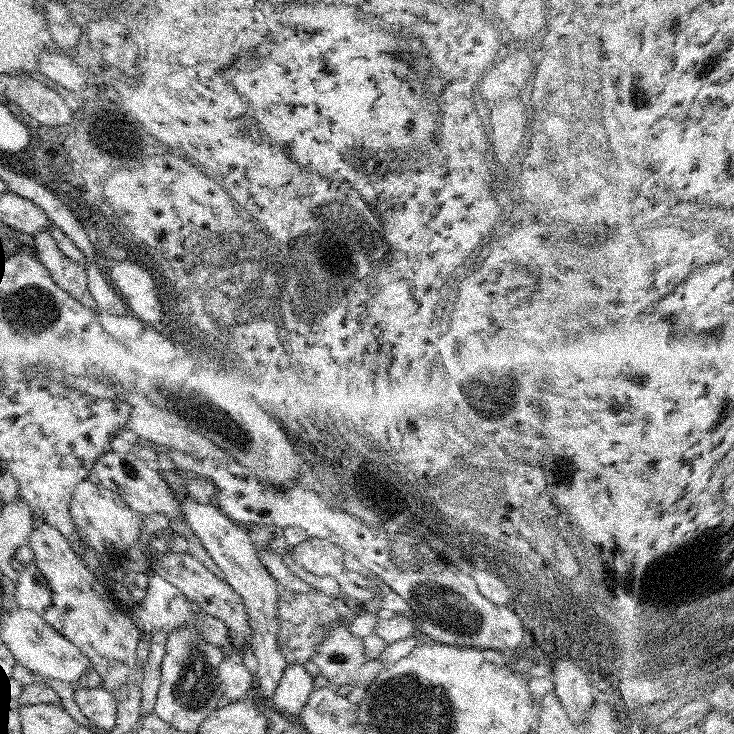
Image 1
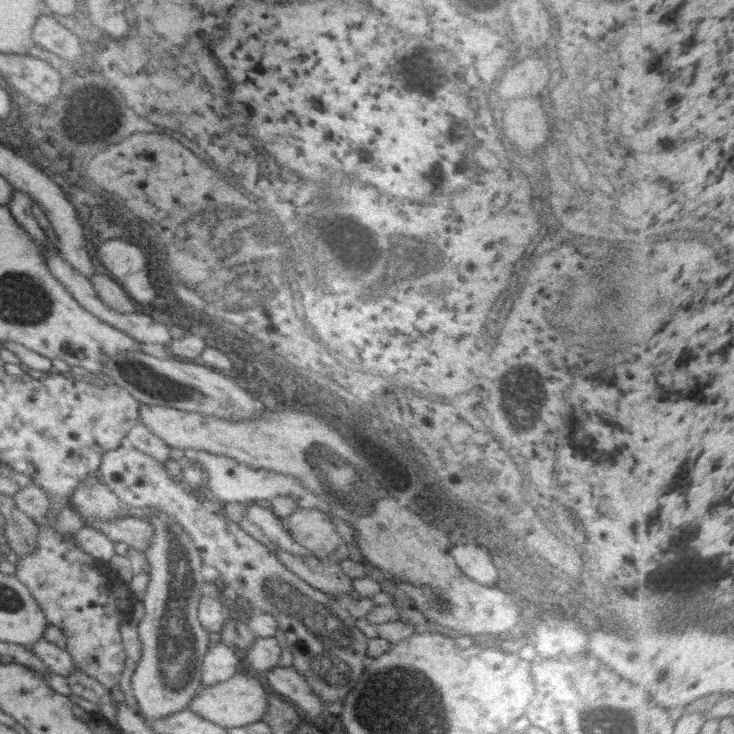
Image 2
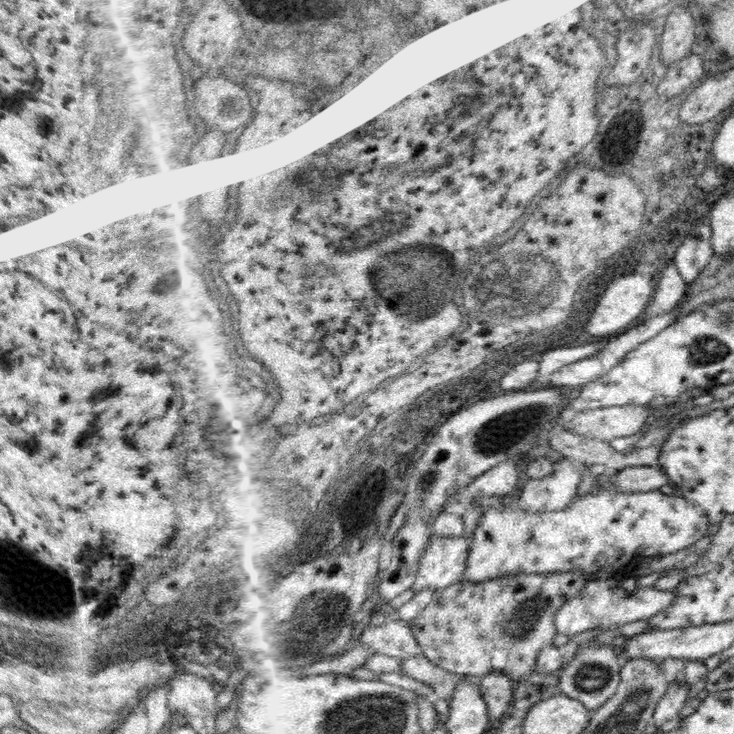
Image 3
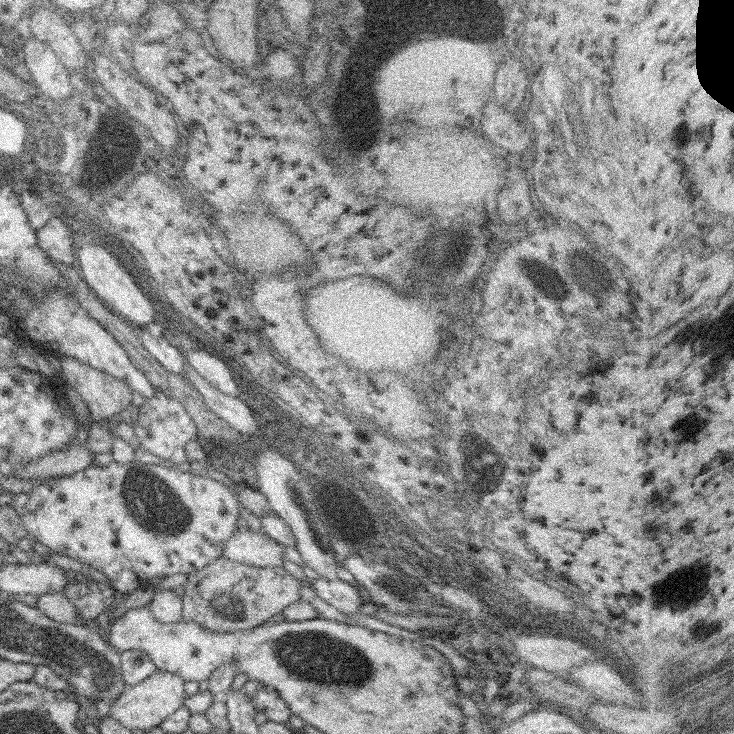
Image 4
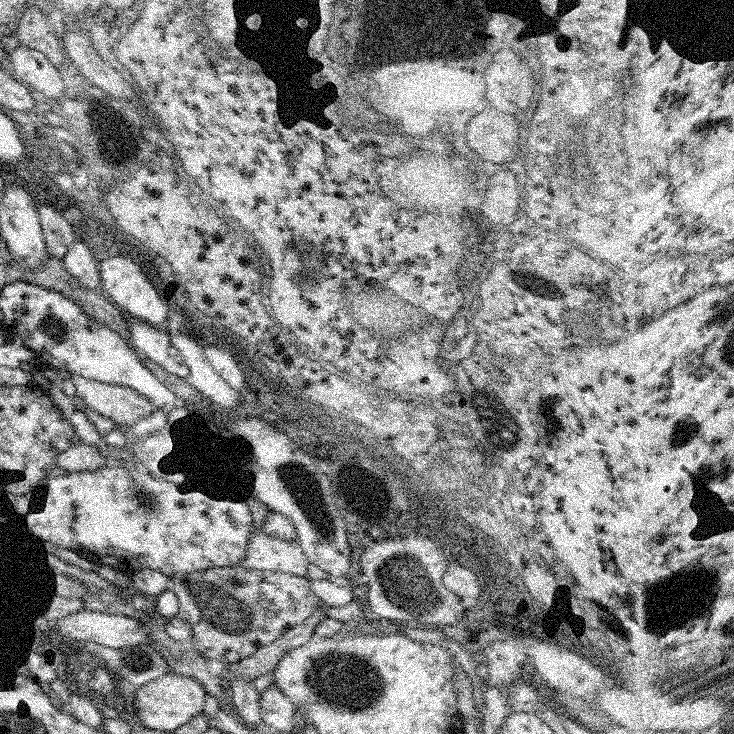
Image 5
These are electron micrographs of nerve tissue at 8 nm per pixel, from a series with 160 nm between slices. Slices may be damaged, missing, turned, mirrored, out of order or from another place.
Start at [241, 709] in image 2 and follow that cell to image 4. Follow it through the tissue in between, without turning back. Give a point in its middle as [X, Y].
[147, 704]

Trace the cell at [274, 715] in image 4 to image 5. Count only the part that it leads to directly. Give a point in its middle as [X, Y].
[277, 711]

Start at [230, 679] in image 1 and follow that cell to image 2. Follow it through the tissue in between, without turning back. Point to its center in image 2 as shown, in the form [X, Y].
[220, 665]

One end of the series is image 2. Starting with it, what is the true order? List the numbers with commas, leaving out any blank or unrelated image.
2, 1, 3, 5, 4

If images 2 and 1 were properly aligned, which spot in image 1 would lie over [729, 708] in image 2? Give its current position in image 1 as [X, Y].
[707, 714]

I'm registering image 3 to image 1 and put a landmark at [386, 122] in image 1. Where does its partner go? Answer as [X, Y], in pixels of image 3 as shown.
[341, 155]

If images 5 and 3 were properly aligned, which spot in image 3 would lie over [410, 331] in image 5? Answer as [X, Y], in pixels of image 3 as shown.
[309, 359]

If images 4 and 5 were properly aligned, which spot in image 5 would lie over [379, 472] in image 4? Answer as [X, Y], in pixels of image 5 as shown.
[393, 450]

